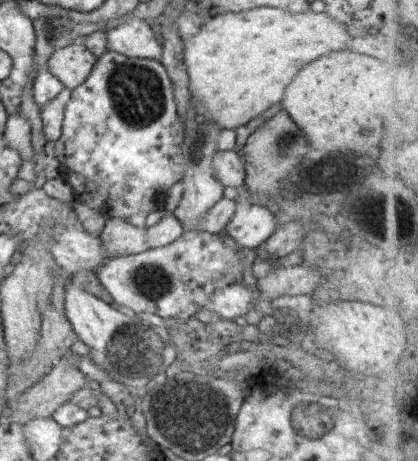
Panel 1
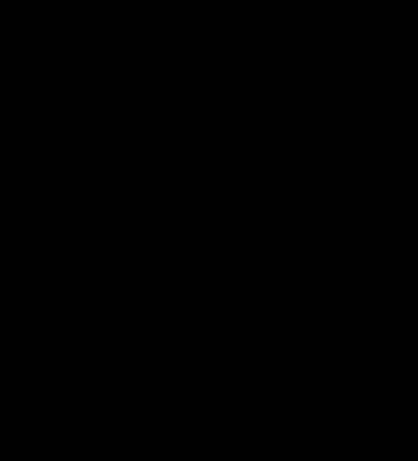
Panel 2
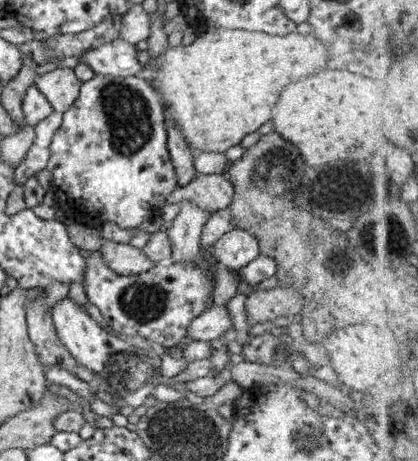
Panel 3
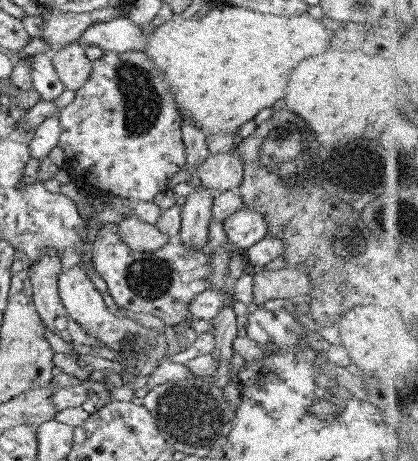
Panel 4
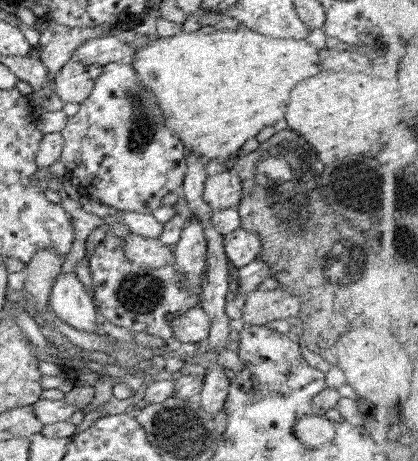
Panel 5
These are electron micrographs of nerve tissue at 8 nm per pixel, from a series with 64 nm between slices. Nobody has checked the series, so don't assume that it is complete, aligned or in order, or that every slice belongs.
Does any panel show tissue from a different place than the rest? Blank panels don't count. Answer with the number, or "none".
none

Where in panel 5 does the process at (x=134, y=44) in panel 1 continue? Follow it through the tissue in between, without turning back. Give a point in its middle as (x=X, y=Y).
(x=102, y=51)

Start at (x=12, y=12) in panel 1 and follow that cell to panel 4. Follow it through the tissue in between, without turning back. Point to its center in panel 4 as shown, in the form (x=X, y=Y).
(x=1, y=29)

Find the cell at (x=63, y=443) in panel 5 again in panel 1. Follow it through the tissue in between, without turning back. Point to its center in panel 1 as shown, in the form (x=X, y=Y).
(x=43, y=436)

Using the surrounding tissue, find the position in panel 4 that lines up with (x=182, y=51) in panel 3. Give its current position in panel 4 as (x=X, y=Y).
(x=194, y=29)

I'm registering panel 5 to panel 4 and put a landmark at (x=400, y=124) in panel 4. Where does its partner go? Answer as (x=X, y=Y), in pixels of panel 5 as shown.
(x=400, y=147)

